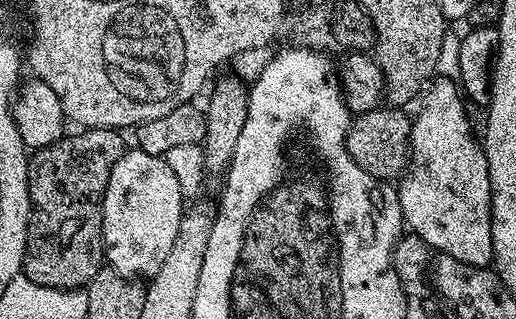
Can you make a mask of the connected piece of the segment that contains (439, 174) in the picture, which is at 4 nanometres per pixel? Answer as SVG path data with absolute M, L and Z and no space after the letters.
M436 79L427 86L423 94L420 110L412 117L412 134L408 140L408 152L410 154L406 166L406 175L401 176L398 181L398 196L400 199L400 210L404 216L404 224L411 232L419 235L429 247L429 250L437 254L445 253L462 263L470 263L481 267L492 265L492 192L490 191L490 175L488 174L488 164L484 154L483 144L472 134L472 125L468 122L468 113L464 110L466 106L465 98L458 88L457 82L452 79Z

